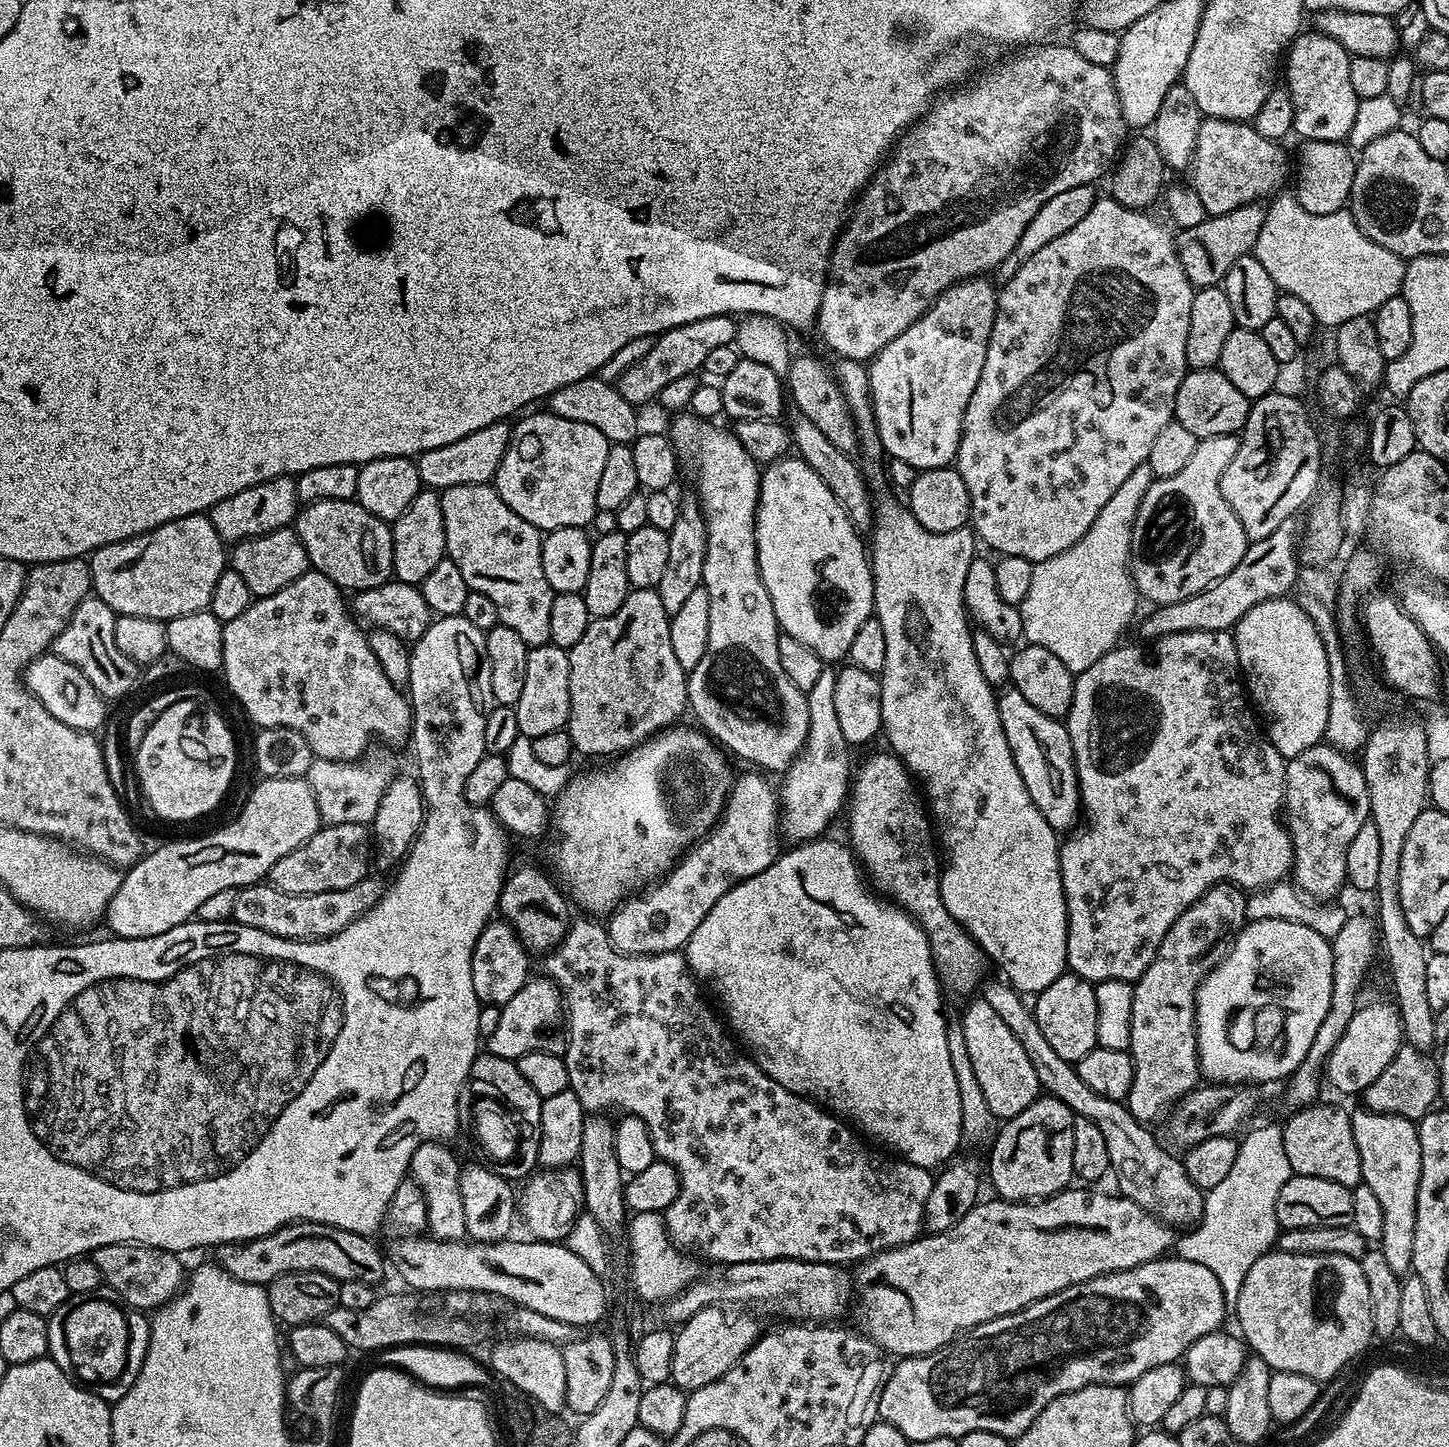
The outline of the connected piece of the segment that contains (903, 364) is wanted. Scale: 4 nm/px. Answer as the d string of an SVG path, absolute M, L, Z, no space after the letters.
M988 278L964 280L961 284L954 285L953 288L947 288L925 310L922 318L918 318L918 322L914 322L906 330L902 330L902 334L898 334L898 338L894 338L894 342L890 342L877 356L872 357L870 363L867 365L867 370L868 385L870 386L870 394L872 395L872 409L874 410L874 418L876 419L876 433L880 439L881 449L885 453L888 451L893 456L893 461L908 464L917 470L923 470L925 468L947 468L955 461L956 451L960 445L960 435L964 429L966 406L970 406L970 394L974 394L974 386L978 386L978 378L982 378L982 365L986 363L986 346L990 342L990 330L994 326L997 299L997 285L992 285L988 281Z

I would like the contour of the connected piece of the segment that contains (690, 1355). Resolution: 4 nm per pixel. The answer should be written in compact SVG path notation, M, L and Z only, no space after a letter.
M713 1306L698 1310L698 1314L683 1321L679 1325L680 1332L675 1333L671 1383L685 1394L691 1394L694 1390L722 1378L722 1374L726 1374L726 1370L735 1366L742 1358L742 1354L746 1354L746 1350L750 1350L750 1346L754 1346L754 1342L759 1340L762 1335L762 1327L760 1328L759 1322L748 1312L751 1311L733 1310L728 1306Z

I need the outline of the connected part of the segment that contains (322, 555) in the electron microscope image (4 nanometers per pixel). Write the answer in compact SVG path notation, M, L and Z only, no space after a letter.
M355 499L313 500L297 511L294 527L302 546L306 546L309 565L326 574L342 590L361 592L382 586L393 579L394 542L392 529L366 510Z

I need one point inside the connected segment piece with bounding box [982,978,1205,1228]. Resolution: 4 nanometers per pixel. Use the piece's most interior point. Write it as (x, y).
(1147, 1174)

